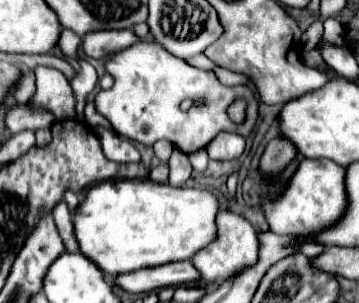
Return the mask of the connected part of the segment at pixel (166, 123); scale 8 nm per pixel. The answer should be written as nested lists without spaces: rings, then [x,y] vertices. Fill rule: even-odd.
[[[139,40],[137,44],[113,54],[107,60],[107,72],[115,78],[115,84],[109,90],[99,90],[95,96],[97,112],[111,122],[119,136],[145,146],[153,146],[157,140],[167,140],[183,154],[193,154],[205,148],[223,130],[247,138],[259,116],[259,100],[249,86],[223,86],[213,70],[201,70],[187,64],[155,40]],[[237,96],[247,100],[247,120],[239,126],[225,118],[225,108]],[[185,98],[201,104],[183,112],[179,104]]]

